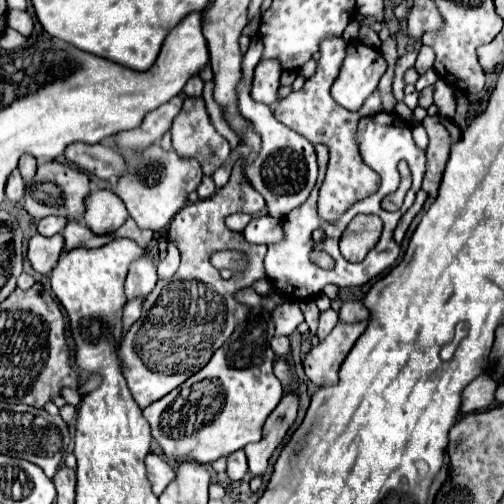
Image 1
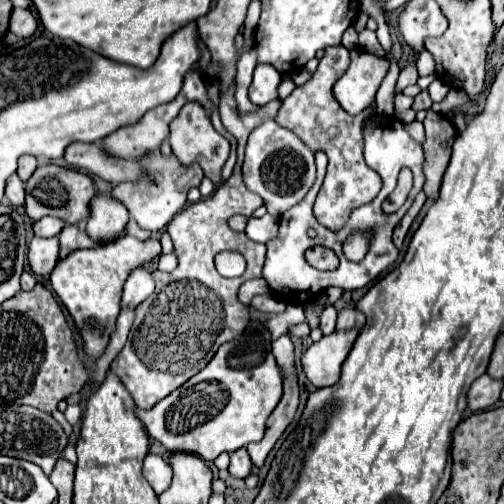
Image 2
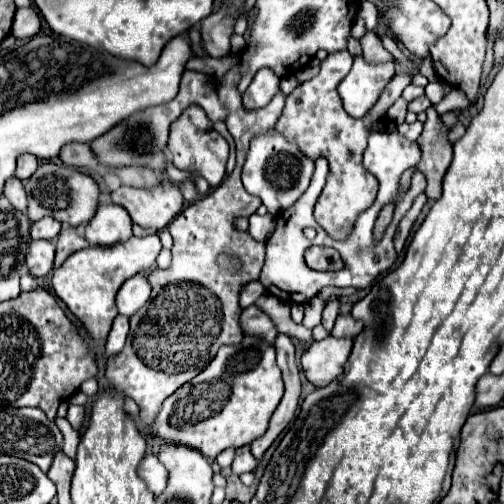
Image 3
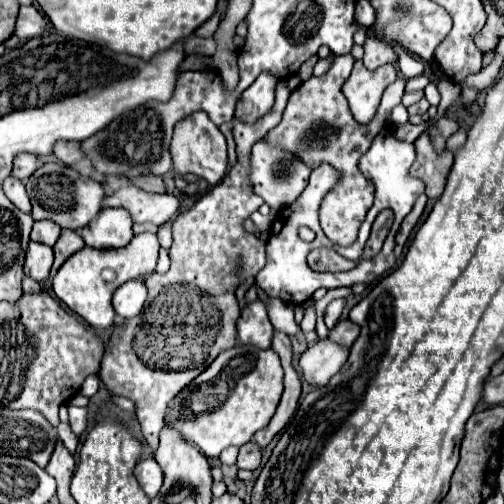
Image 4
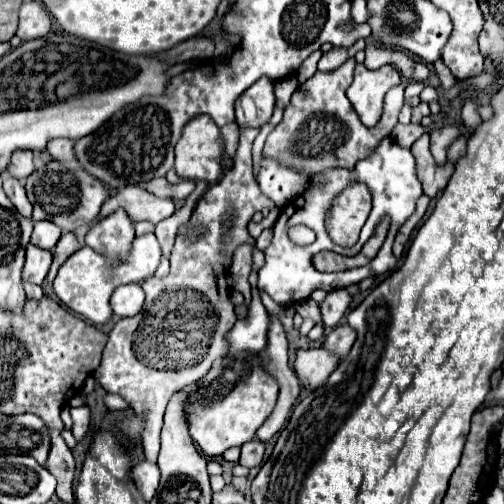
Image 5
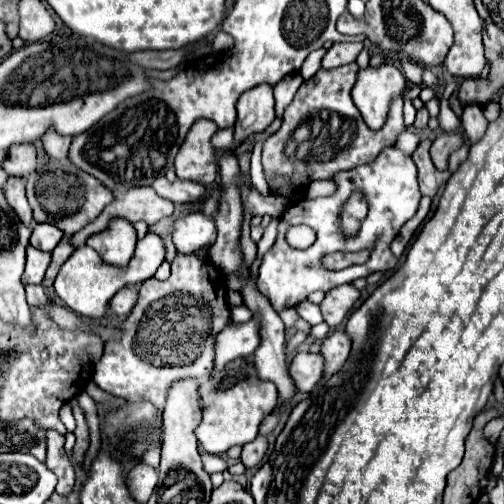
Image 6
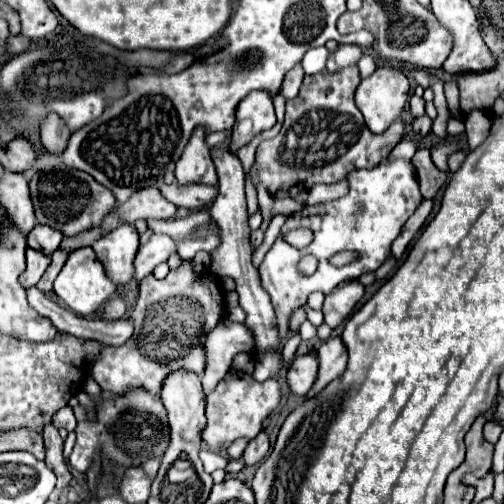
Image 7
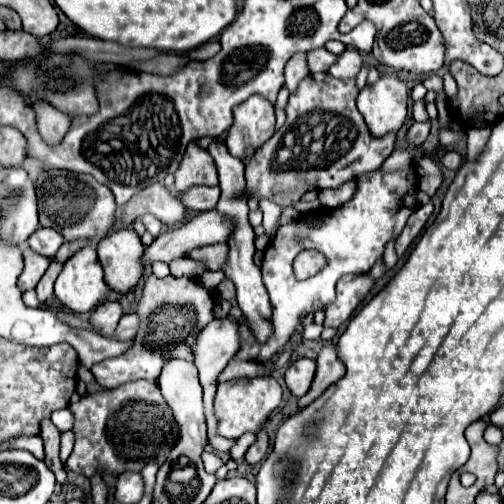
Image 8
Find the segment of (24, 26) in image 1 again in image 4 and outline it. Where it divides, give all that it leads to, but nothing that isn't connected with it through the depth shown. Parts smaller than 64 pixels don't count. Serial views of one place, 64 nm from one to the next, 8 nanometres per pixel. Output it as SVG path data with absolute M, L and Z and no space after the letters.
M20 6L18 22L16 22L16 36L20 40L30 40L40 36L46 30L46 16L38 6Z

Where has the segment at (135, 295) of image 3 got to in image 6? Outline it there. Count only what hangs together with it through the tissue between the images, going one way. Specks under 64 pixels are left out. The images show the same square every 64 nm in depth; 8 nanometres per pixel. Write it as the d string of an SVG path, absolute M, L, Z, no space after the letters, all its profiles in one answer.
M124 286L122 290L118 290L114 294L114 298L110 300L110 310L118 316L118 318L124 318L132 312L134 304L138 300L138 290L134 286Z

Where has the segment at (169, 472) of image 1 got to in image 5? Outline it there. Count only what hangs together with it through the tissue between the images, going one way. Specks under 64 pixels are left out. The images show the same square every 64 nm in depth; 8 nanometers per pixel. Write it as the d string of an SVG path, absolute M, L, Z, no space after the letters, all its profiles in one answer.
M142 460L140 464L136 464L132 468L132 480L134 480L138 492L142 494L142 498L146 502L150 502L158 490L158 484L160 484L160 470L156 464Z

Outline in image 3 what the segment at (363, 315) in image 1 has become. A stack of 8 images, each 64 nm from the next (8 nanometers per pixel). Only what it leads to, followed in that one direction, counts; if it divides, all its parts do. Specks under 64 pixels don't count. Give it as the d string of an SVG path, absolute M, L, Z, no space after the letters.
M348 314L348 316L338 316L338 320L336 320L336 324L334 324L330 334L336 336L336 338L340 338L340 336L356 338L360 330L362 330L362 322L360 320L352 320L352 316Z

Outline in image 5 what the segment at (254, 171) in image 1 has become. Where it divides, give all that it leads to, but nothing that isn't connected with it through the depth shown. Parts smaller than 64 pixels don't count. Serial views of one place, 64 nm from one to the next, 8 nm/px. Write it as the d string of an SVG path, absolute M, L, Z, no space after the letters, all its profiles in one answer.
M262 158L258 186L278 206L284 206L284 204L290 204L294 198L298 198L306 190L308 178L290 168L280 166L274 160Z

